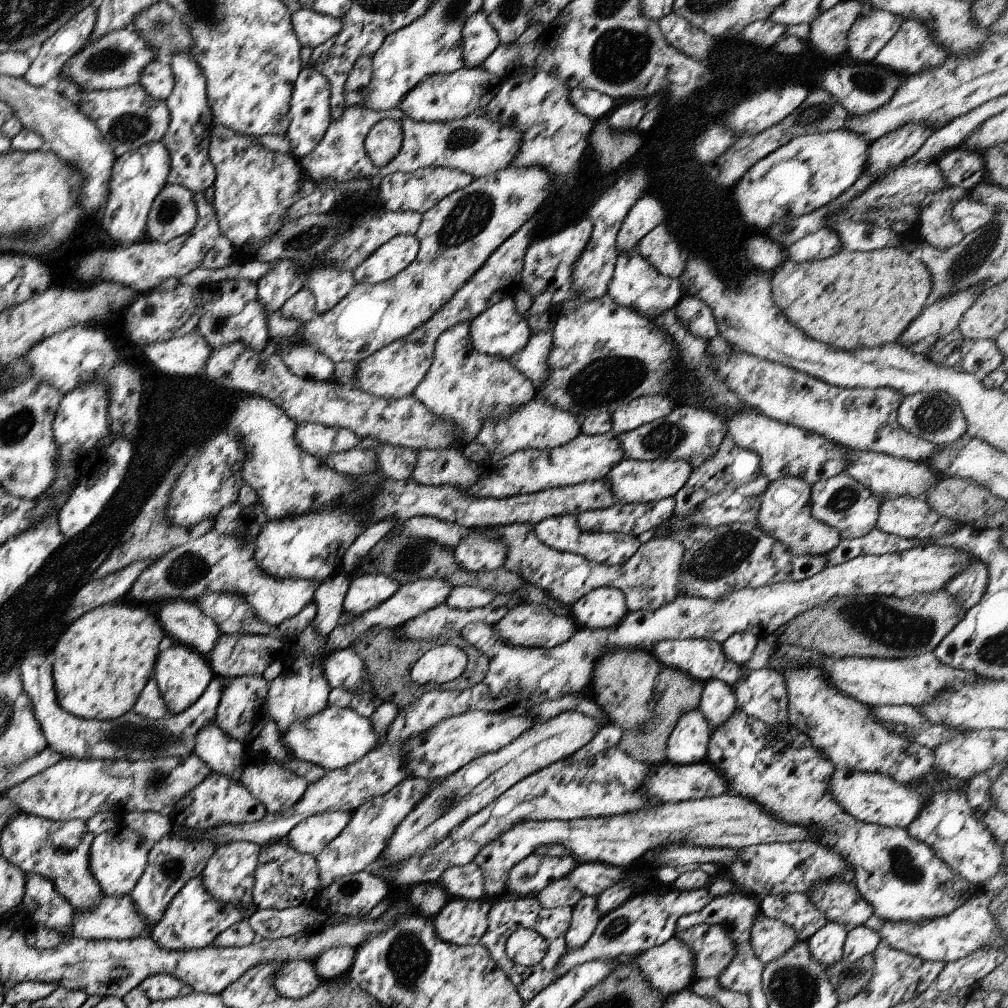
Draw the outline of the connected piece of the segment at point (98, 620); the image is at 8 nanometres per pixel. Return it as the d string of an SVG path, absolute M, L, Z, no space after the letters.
M119 601L103 604L102 606L93 608L91 611L85 612L80 618L77 618L74 621L74 624L72 624L64 634L62 634L62 638L58 640L58 644L52 648L56 656L53 665L53 679L59 705L71 715L76 715L83 719L98 719L103 721L114 720L115 718L122 716L125 712L133 710L133 706L138 700L142 690L144 690L146 683L155 674L155 664L157 663L160 654L158 644L162 642L164 636L166 636L166 632L162 628L158 616L152 614L148 608L142 608L141 603L132 606L132 604L124 604Z

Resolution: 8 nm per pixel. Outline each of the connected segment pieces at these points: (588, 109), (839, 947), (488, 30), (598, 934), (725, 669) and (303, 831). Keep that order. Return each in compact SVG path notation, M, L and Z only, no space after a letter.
M575 88L570 91L570 102L582 114L598 122L615 107L614 99L594 89Z
M827 922L808 940L812 956L826 968L843 960L843 946L847 937L848 926L842 923Z
M482 10L473 14L462 29L464 67L480 67L496 48L501 45L498 34Z
M709 887L691 891L672 890L664 896L658 894L636 894L630 897L622 906L601 917L595 928L595 933L587 943L579 949L568 949L556 968L567 972L579 964L603 960L614 964L620 955L637 956L664 941L670 940L677 932L677 920L684 915L698 912L713 901Z
M706 639L662 641L655 644L652 654L654 654L658 662L662 663L663 666L679 668L703 682L708 679L718 679L734 687L746 672L744 666L733 663L726 658L721 644Z
M328 811L301 820L287 834L288 845L302 854L317 857L348 824L351 811Z

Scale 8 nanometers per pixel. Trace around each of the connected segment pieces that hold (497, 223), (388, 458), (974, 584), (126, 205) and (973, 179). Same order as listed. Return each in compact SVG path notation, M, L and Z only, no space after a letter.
M536 165L506 167L496 174L475 178L468 186L449 194L423 214L416 234L420 248L414 262L384 282L356 283L334 308L303 323L301 330L294 336L295 341L313 344L333 363L340 361L359 363L382 347L403 339L431 319L460 290L460 287L470 280L488 257L536 214L551 197L552 188L553 178L549 172Z
M363 437L358 447L371 448L384 476L394 480L409 480L417 459L414 449L381 445L375 439Z
M980 560L973 562L956 575L944 588L952 596L955 603L967 611L980 602L989 579L987 565Z
M162 140L143 144L115 160L109 180L108 202L99 218L104 230L116 241L117 246L125 247L147 240L147 216L153 200L167 183L171 166L169 150Z
M960 146L944 152L936 163L948 185L959 186L967 193L984 180L985 160L978 151Z

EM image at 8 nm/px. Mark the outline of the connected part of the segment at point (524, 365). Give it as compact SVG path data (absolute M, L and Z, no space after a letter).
M531 332L529 341L509 358L509 361L536 387L549 375L547 358L552 341L552 332Z

